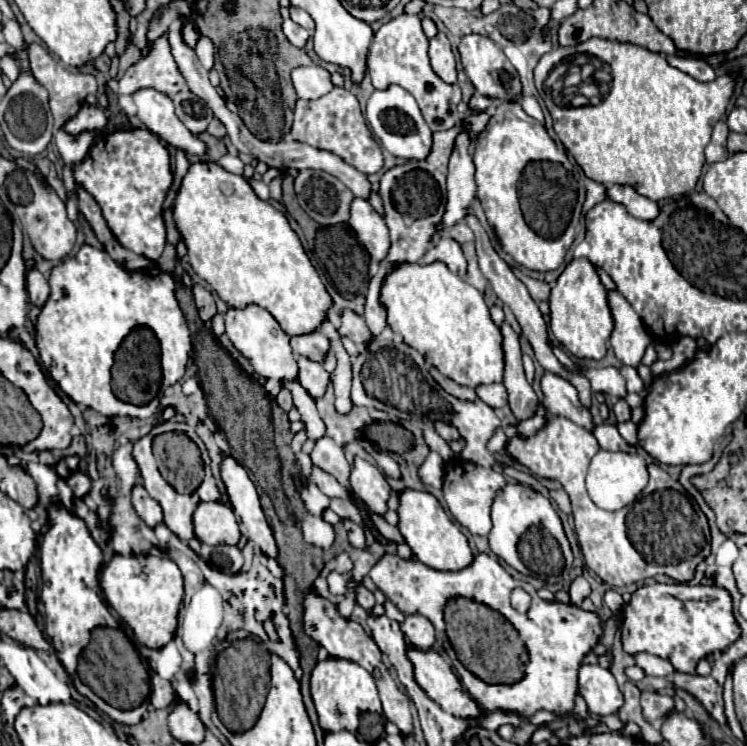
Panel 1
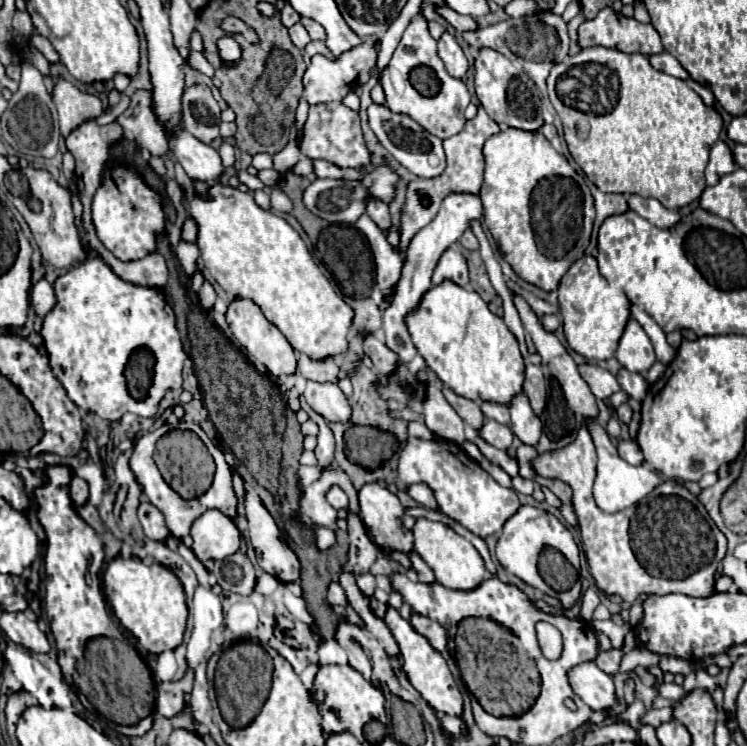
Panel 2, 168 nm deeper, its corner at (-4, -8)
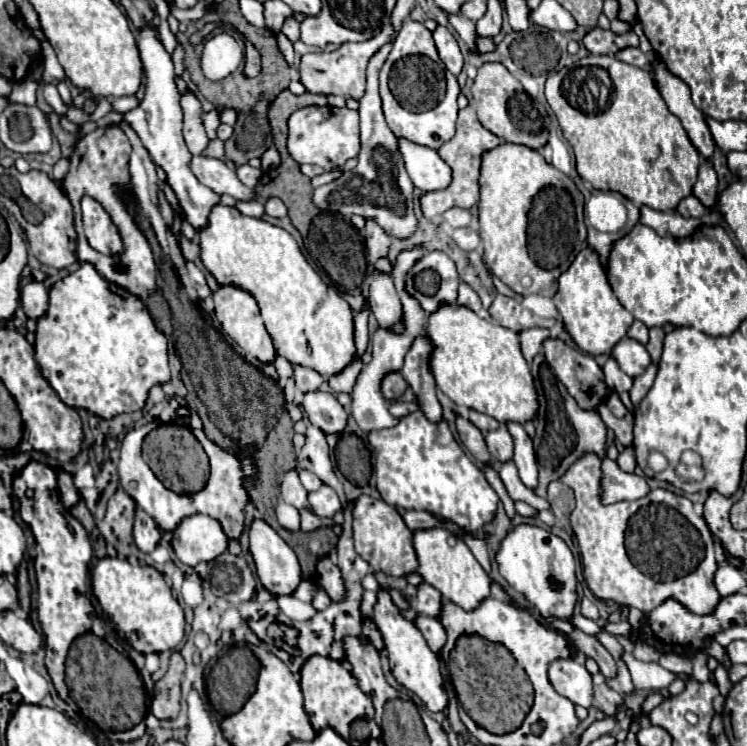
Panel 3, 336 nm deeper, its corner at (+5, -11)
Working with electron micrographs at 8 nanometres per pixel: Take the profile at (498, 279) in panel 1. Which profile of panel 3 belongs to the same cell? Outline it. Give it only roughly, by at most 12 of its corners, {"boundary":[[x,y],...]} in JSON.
{"boundary":[[539,369],[533,439],[537,495],[587,453],[607,455],[607,427]]}

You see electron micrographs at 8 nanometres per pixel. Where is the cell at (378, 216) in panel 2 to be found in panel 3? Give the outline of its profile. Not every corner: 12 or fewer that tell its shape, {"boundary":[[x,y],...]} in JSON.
{"boundary":[[367,219],[365,241],[369,263],[387,257],[391,237]]}

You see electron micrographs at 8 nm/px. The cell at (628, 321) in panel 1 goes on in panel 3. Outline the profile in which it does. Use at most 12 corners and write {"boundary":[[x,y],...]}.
{"boundary":[[623,337],[611,353],[629,375],[641,375],[651,357],[645,345]]}

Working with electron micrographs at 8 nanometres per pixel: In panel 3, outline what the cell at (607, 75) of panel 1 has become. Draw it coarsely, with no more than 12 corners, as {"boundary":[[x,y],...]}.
{"boundary":[[589,55],[545,97],[577,173],[675,211],[701,157],[649,71]]}

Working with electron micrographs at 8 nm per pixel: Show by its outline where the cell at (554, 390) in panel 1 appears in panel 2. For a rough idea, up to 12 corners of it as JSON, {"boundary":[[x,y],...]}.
{"boundary":[[598,420],[586,428],[598,452],[594,500],[614,514],[662,480],[622,460]]}

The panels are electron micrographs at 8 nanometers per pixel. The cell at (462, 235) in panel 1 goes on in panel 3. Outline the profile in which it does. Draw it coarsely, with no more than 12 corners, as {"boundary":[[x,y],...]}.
{"boundary":[[475,225],[455,229],[453,241],[463,251],[481,245]]}

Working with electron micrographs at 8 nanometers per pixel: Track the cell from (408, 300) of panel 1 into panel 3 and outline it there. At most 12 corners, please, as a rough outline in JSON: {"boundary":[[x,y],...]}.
{"boundary":[[467,307],[429,317],[431,371],[455,403],[535,421],[519,337]]}

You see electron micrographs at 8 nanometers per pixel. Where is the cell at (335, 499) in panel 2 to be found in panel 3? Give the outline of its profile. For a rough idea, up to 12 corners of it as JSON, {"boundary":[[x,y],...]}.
{"boundary":[[329,485],[309,493],[313,511],[333,517],[341,501]]}

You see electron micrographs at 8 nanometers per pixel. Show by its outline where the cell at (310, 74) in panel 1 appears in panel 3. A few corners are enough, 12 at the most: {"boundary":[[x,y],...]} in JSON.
{"boundary":[[393,25],[333,53],[301,57],[309,93],[365,95],[369,59],[393,39]]}

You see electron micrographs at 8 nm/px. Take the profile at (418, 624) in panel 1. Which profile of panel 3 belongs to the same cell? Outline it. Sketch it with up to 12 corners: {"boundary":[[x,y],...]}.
{"boundary":[[417,615],[429,649],[439,653],[447,641],[441,621],[429,615]]}

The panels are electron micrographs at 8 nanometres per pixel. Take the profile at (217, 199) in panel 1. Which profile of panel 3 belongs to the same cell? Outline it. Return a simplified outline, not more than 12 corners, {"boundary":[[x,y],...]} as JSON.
{"boundary":[[215,205],[219,285],[257,299],[277,355],[341,373],[353,311],[281,227]]}

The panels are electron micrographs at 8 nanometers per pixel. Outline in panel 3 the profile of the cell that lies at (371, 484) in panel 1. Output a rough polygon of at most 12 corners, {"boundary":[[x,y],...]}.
{"boundary":[[361,495],[355,551],[391,577],[417,569],[413,531],[395,507]]}

